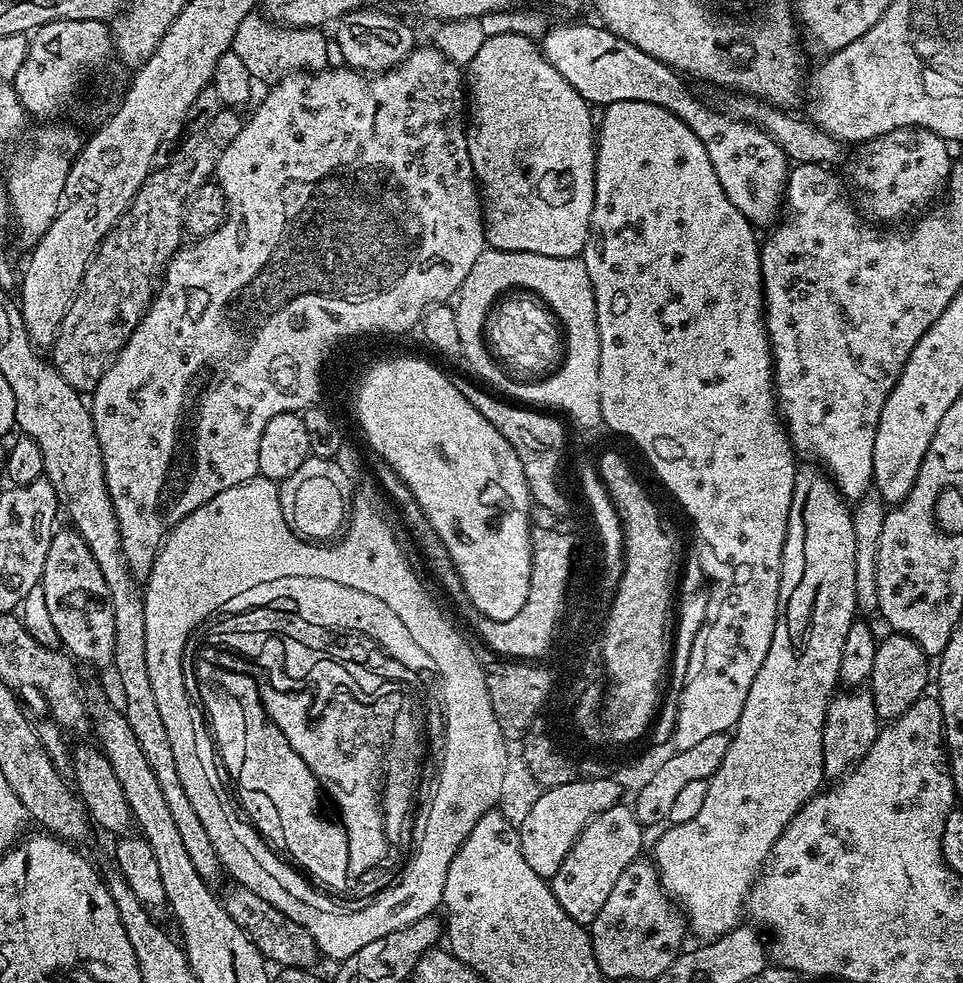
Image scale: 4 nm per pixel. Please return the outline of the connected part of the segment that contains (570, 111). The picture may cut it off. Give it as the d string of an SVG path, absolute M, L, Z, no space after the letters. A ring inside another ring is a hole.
M498 34L489 36L482 42L478 54L466 65L466 127L468 129L468 149L470 162L480 189L484 209L484 239L489 249L498 252L529 252L546 254L550 258L579 257L588 241L590 214L594 210L594 178L596 177L596 141L594 139L593 109L582 99L578 90L554 70L544 56L543 47L533 37L522 34Z

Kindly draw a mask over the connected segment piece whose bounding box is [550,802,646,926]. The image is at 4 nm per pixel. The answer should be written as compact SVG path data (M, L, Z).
M618 803L594 817L574 842L570 854L566 854L562 866L558 866L558 874L552 876L552 892L562 910L566 910L574 922L592 925L606 898L610 898L610 890L614 890L614 882L618 882L622 870L626 870L630 862L641 859L646 828L638 822L635 811L629 805L627 808L626 804Z

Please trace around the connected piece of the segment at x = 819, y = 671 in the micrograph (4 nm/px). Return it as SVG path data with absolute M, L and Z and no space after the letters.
M801 463L796 469L794 494L790 498L786 542L782 550L782 566L780 567L780 601L778 602L778 614L774 626L774 638L770 642L770 650L766 650L766 662L762 662L762 670L758 670L758 678L754 678L754 683L750 686L750 694L746 694L746 706L742 706L742 714L736 723L734 735L729 739L726 758L722 758L722 766L718 766L718 770L708 781L706 799L702 811L698 813L698 818L690 818L690 822L665 827L663 829L665 832L661 834L660 841L656 844L654 863L656 869L660 871L662 886L682 909L691 935L693 932L694 935L700 936L696 938L725 936L727 932L732 931L741 923L740 915L742 917L745 915L752 885L755 884L756 878L760 875L764 865L768 863L776 840L786 830L786 826L794 816L798 814L798 810L802 810L802 806L806 802L810 802L810 798L821 791L826 780L824 763L822 762L822 730L826 722L828 704L838 688L839 662L841 661L843 642L846 641L846 634L850 630L852 622L858 616L856 591L854 590L854 522L852 521L853 509L850 507L849 501L844 499L840 489L837 488L827 471L815 463L804 463Z

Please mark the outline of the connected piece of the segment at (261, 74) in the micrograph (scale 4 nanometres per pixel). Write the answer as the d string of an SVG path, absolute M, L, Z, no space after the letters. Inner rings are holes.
M255 11L242 18L242 26L238 26L238 34L234 34L230 50L242 58L253 81L265 80L265 85L271 86L291 72L322 72L329 67L330 40L322 33L320 28L289 28Z

